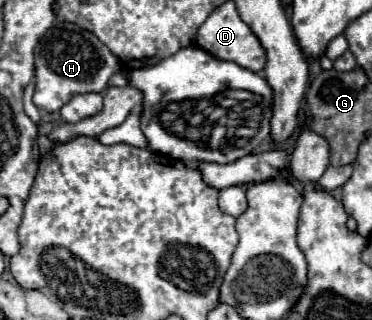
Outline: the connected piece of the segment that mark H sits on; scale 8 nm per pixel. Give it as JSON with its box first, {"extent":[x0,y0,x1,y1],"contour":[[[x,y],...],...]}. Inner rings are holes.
{"extent":[34,23,120,111],"contour":[[[56,23],[34,49],[36,65],[36,89],[34,105],[46,111],[58,111],[68,97],[76,93],[100,93],[108,87],[108,79],[120,71],[118,59],[102,45],[92,33],[78,27],[76,23]]]}

